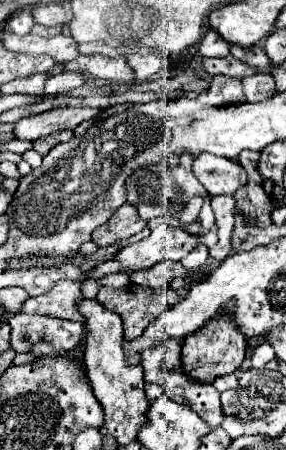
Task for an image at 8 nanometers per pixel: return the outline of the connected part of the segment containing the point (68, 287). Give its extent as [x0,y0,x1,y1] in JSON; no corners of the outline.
[23,282,85,322]

